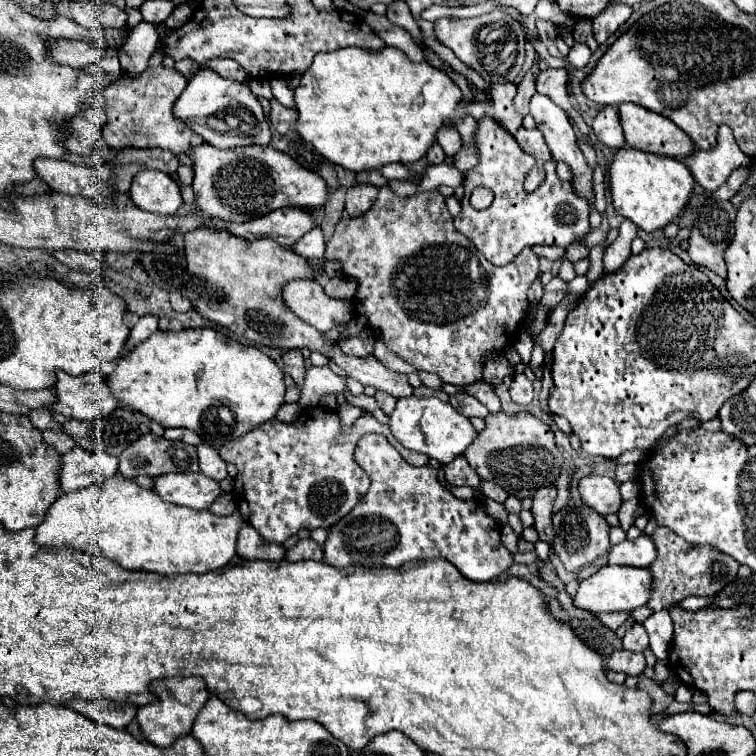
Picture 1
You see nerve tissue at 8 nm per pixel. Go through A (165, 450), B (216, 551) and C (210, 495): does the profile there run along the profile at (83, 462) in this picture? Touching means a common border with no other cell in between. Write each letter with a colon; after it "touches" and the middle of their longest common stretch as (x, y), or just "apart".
A: touches (118, 464)
B: touches (89, 485)
C: apart

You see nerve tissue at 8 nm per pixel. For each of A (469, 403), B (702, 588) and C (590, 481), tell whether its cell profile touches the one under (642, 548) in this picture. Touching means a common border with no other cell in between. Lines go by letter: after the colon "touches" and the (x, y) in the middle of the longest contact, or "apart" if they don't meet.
A: apart
B: touches (656, 550)
C: apart

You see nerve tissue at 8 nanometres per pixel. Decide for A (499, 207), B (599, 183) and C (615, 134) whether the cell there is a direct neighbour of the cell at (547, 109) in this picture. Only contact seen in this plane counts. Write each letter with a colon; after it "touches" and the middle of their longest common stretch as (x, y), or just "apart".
A: touches (580, 195)
B: touches (592, 188)
C: apart

